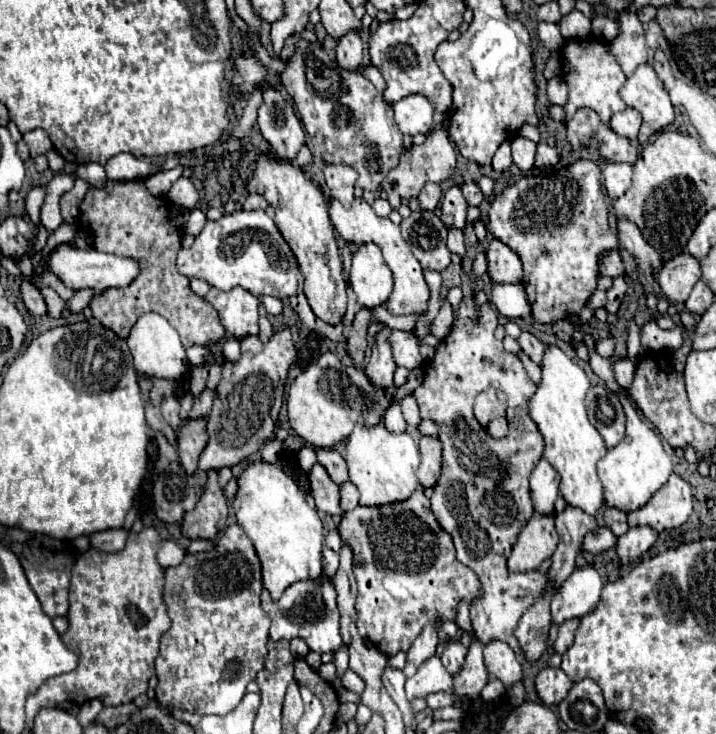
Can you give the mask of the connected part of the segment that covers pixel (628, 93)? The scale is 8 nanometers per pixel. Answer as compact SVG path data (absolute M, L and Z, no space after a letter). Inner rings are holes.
M642 64L640 68L636 68L636 72L626 80L624 88L620 90L620 96L644 118L638 134L642 146L648 144L648 140L664 126L674 122L674 106L662 80L656 76L650 64Z

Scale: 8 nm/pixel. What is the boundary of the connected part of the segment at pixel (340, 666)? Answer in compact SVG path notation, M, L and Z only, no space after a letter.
M342 644L336 654L334 654L334 666L336 666L336 674L344 674L348 670L348 646Z

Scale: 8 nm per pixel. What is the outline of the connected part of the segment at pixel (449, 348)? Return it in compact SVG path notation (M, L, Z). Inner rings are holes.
M462 300L456 314L456 330L440 342L436 356L424 366L426 378L422 386L414 390L412 396L418 402L420 416L436 422L440 428L438 440L444 446L442 474L430 498L432 512L438 524L452 536L456 558L478 574L484 588L484 596L470 606L474 632L484 646L500 640L516 654L522 654L514 630L522 614L536 604L550 586L550 578L540 576L538 570L526 574L510 572L506 562L520 530L534 512L528 476L542 458L544 438L528 414L528 400L536 394L538 386L526 374L520 358L508 354L502 342L494 338L496 326L498 312L492 304L476 308L474 300ZM488 388L498 388L498 398L508 402L508 422L512 430L500 440L492 438L472 414L474 396Z

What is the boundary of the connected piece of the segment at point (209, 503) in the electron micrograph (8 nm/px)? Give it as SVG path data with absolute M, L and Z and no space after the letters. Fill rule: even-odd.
M208 472L208 484L204 496L198 500L196 508L188 512L182 520L182 534L190 540L214 540L226 526L228 500L218 484L218 472Z

